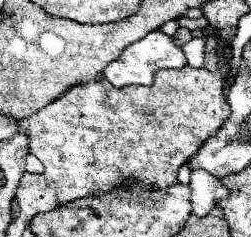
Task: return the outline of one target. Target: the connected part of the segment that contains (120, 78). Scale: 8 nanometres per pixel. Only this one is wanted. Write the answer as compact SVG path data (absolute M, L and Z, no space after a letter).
M155 29L153 33L149 33L145 37L145 41L137 41L133 45L129 45L119 59L115 59L113 63L109 63L109 67L105 67L103 75L105 79L115 85L115 87L125 87L125 85L151 85L153 73L165 67L173 67L173 69L183 69L187 65L185 53L181 47L177 47L173 43L173 39L169 35L165 35L161 29Z

